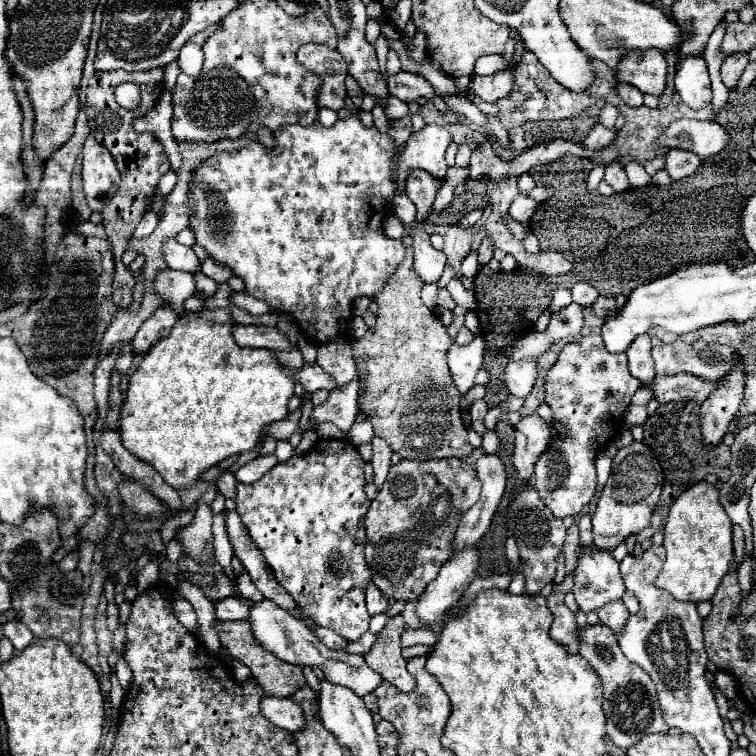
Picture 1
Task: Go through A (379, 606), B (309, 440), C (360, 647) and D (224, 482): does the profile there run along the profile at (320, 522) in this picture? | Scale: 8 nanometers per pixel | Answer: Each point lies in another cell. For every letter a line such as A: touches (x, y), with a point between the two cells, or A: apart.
A: touches (365, 599)
B: touches (308, 451)
C: touches (358, 637)
D: touches (236, 491)

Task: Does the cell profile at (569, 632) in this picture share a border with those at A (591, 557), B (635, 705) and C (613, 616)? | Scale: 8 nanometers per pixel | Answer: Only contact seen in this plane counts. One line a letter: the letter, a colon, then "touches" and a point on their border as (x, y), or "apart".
A: touches (573, 581)
B: touches (579, 641)
C: apart

